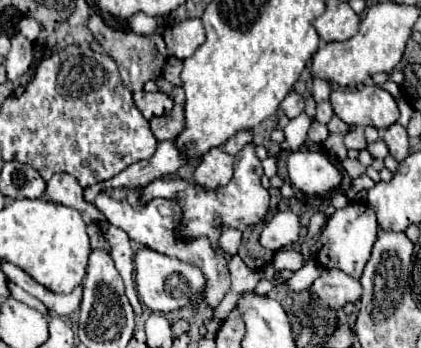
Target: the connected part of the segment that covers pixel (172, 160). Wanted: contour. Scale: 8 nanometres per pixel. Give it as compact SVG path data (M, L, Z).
M173 140L159 142L155 154L149 160L135 162L129 168L125 168L121 174L117 174L115 178L85 188L85 200L87 202L93 202L95 196L101 190L107 190L107 188L121 188L121 186L133 188L133 186L143 186L143 184L149 184L149 182L165 176L165 174L173 174L175 170L179 170L181 166L185 166L185 164L191 162L191 158L187 156L185 150L189 150L193 146L195 146L193 142L187 142L183 148L179 148Z

